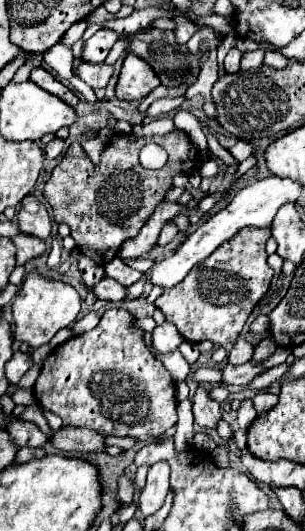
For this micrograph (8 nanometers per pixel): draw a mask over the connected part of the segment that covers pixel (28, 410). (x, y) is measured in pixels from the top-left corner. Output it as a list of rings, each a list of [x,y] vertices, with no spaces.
[[[38,403],[26,406],[20,418],[24,421],[30,421],[37,424],[40,430],[45,433],[49,439],[53,437],[53,431],[43,416],[43,408]]]

